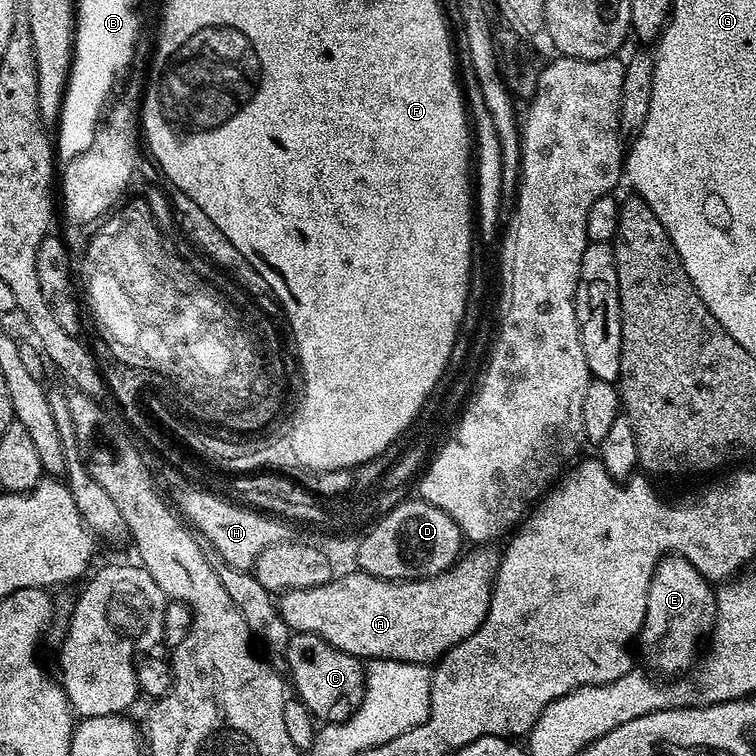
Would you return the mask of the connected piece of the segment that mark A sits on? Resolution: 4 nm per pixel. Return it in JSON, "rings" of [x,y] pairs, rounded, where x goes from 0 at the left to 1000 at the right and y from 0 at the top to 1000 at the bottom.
{"rings":[[[651,722],[615,729],[598,750],[560,766],[507,767],[478,754],[426,775],[384,780],[368,794],[370,816],[388,837],[409,836],[481,876],[524,873],[530,881],[566,878],[622,844],[646,811],[663,731]]]}

